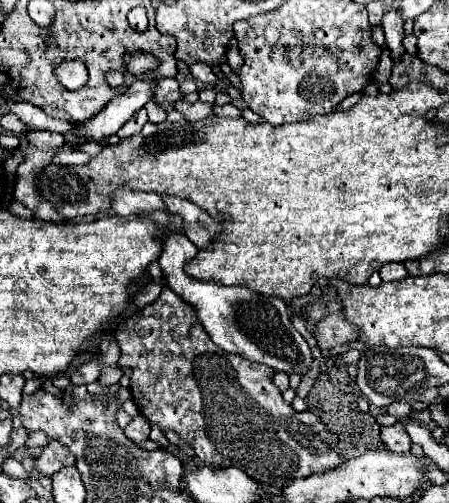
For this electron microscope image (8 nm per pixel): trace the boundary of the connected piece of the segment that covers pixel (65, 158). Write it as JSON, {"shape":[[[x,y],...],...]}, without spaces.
{"shape":[[[60,150],[54,160],[54,164],[61,166],[79,166],[88,164],[90,162],[90,156],[86,152],[76,152],[76,150]]]}

